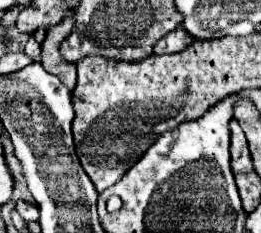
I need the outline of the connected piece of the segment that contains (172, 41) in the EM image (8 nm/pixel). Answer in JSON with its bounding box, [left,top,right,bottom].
[153,27,191,55]

